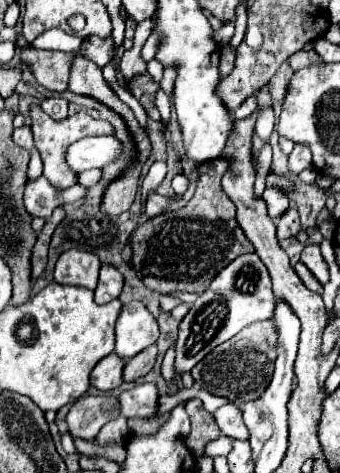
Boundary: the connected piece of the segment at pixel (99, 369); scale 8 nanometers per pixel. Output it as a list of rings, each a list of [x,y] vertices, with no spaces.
[[[112,352],[94,366],[90,374],[90,384],[102,392],[114,390],[122,384],[122,368],[124,368],[124,362]]]

